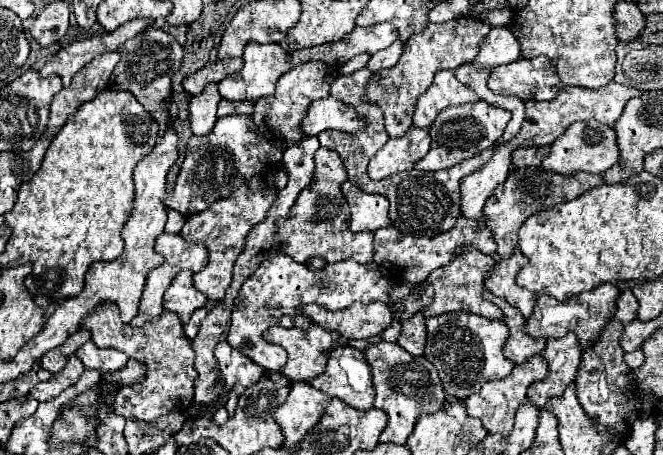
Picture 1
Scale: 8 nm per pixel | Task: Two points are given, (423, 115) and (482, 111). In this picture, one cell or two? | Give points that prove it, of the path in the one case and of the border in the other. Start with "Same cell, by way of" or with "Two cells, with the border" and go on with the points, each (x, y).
Two cells, with the border (429, 129), (436, 116), (442, 110), (452, 106), (478, 102), (481, 99)

